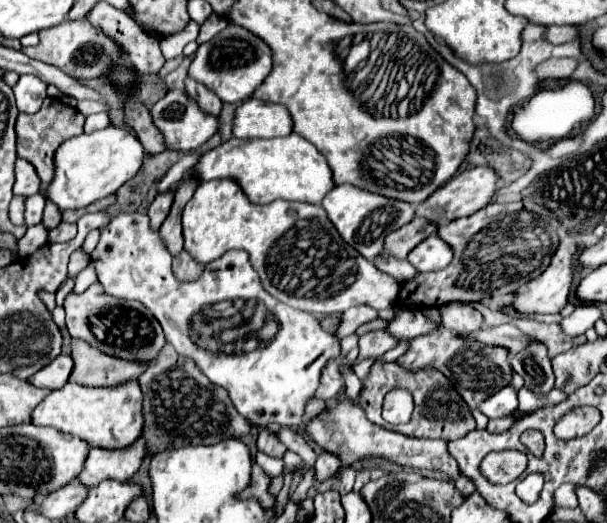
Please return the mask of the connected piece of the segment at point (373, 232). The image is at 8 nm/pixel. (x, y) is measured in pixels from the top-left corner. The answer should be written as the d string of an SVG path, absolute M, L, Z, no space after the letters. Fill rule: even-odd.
M336 185L324 199L322 199L322 207L328 213L328 219L334 223L334 227L338 229L340 237L356 247L356 251L366 257L368 261L372 261L378 269L382 269L384 273L392 275L396 281L406 281L406 277L412 277L416 273L416 269L404 259L378 259L382 245L384 245L384 235L410 223L414 219L414 207L410 203L404 201L394 201L394 199L386 199L382 195L374 195L368 191L362 191L354 185Z

